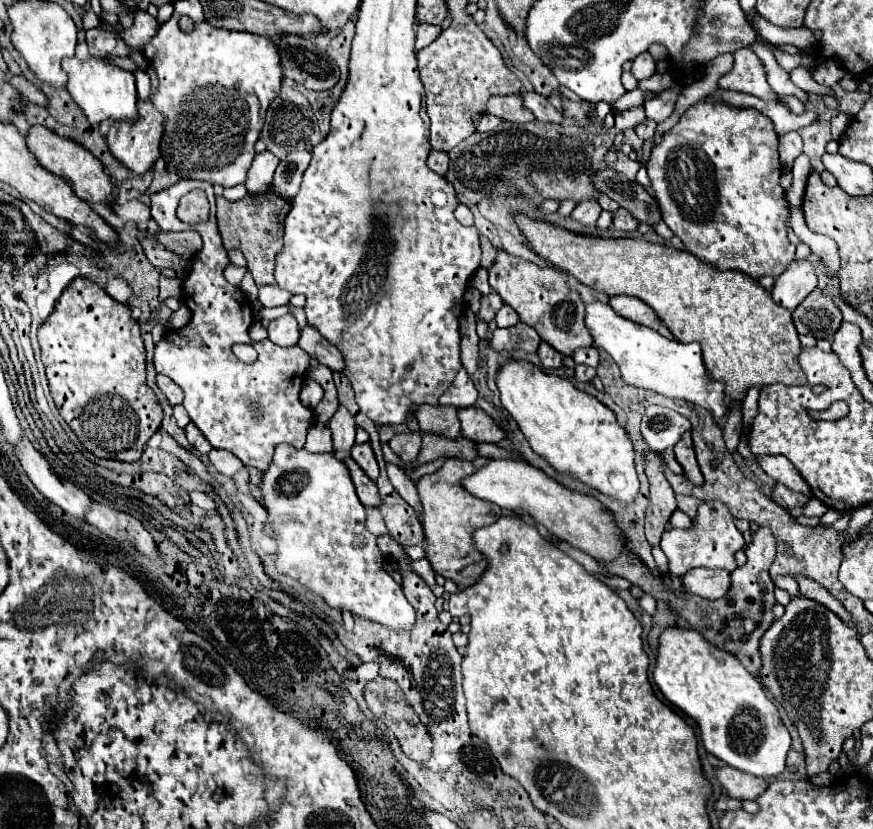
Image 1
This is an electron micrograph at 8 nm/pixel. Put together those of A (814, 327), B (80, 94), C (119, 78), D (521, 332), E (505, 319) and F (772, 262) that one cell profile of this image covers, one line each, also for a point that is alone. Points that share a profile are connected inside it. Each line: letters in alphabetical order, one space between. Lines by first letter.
A
B C
D
E
F

